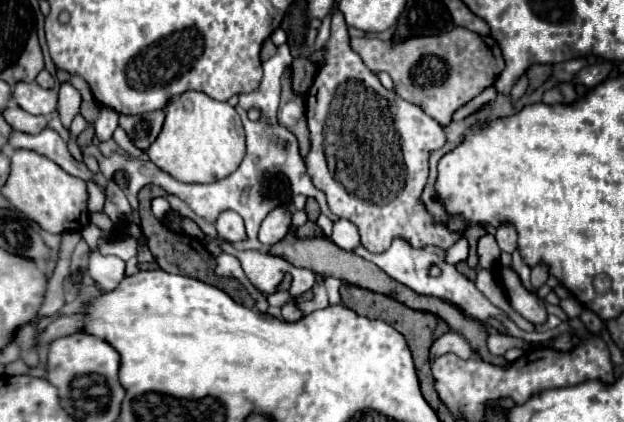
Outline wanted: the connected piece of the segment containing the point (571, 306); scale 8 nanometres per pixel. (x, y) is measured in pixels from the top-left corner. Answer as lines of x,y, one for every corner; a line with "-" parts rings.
573,298
562,299
559,305
570,319
579,317
582,311
580,304

